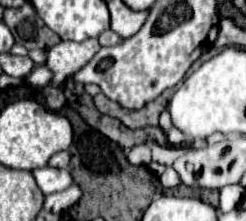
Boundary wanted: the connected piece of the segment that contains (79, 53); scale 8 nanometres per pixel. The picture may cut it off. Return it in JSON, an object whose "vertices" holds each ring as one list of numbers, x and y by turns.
{"vertices":[[88,38,84,42,60,42,52,46,46,60,46,68,52,72,52,80,48,86,62,86,68,78,82,70,98,50,100,44,96,38]]}

